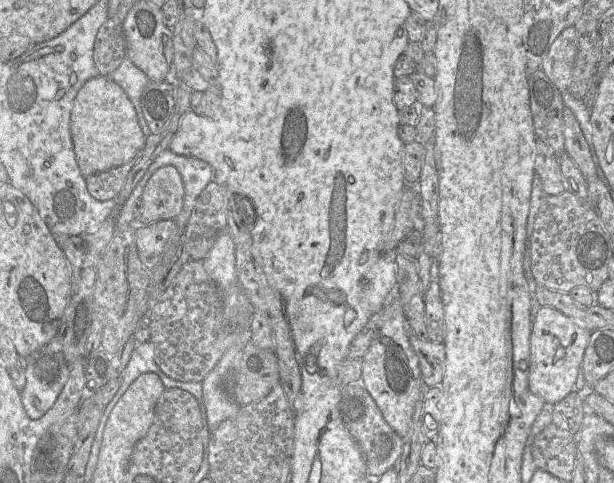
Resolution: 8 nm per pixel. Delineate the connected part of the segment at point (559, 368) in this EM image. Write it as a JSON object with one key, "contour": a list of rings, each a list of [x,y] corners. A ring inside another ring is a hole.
{"contour":[[[541,306],[532,318],[528,388],[553,406],[573,391],[591,332],[550,306]]]}

